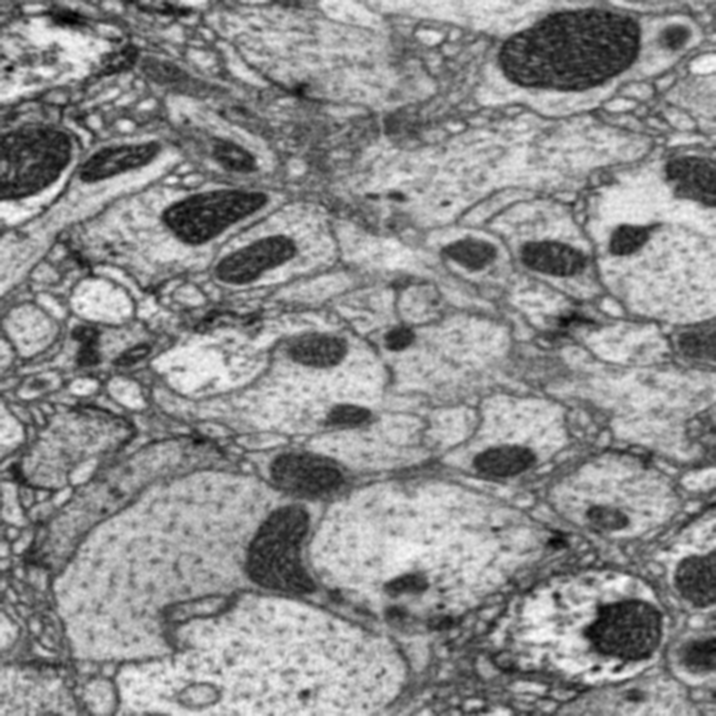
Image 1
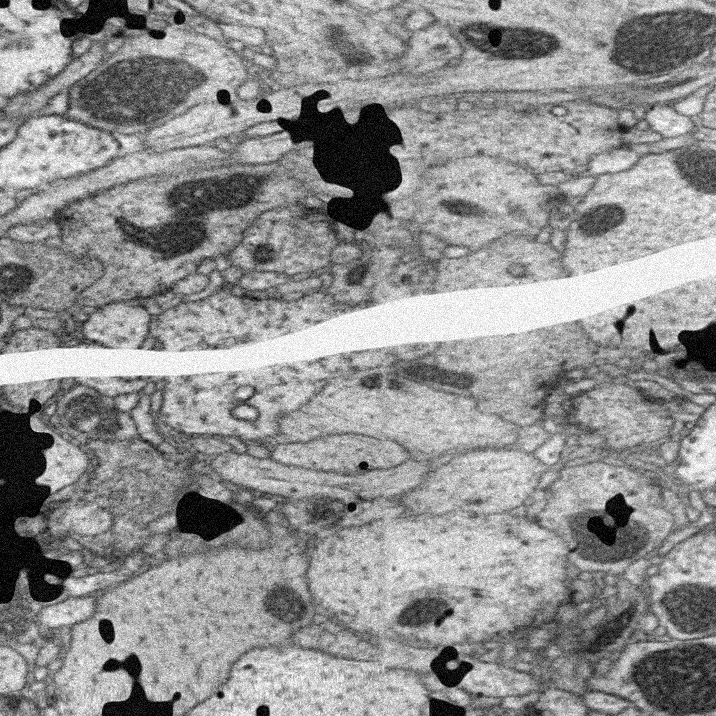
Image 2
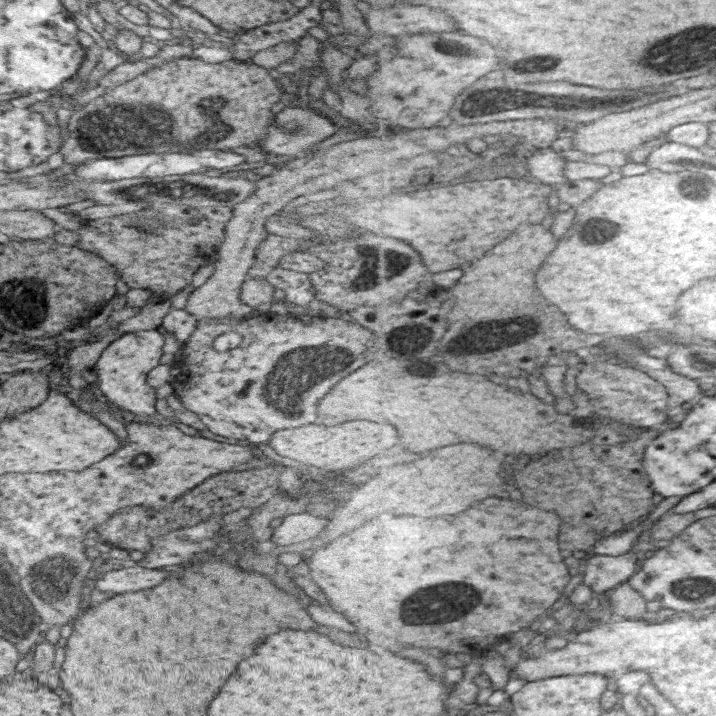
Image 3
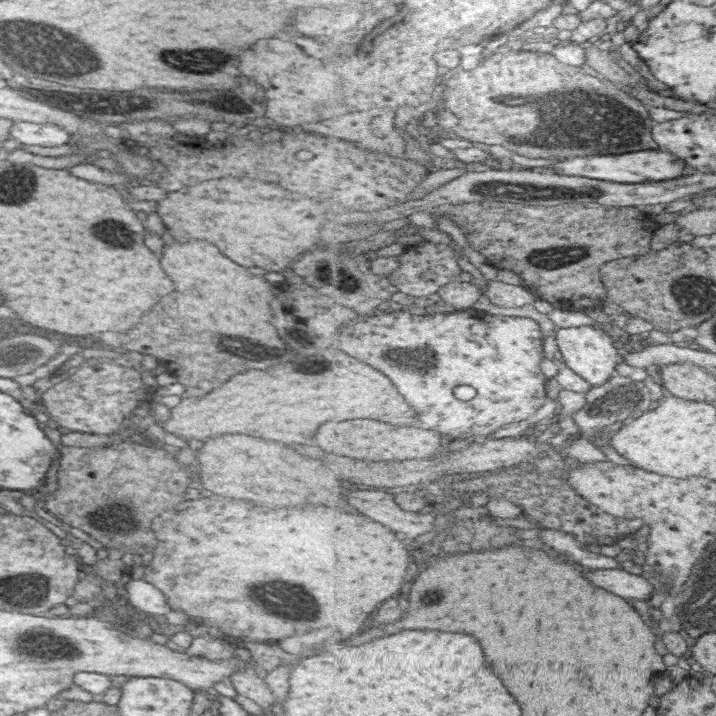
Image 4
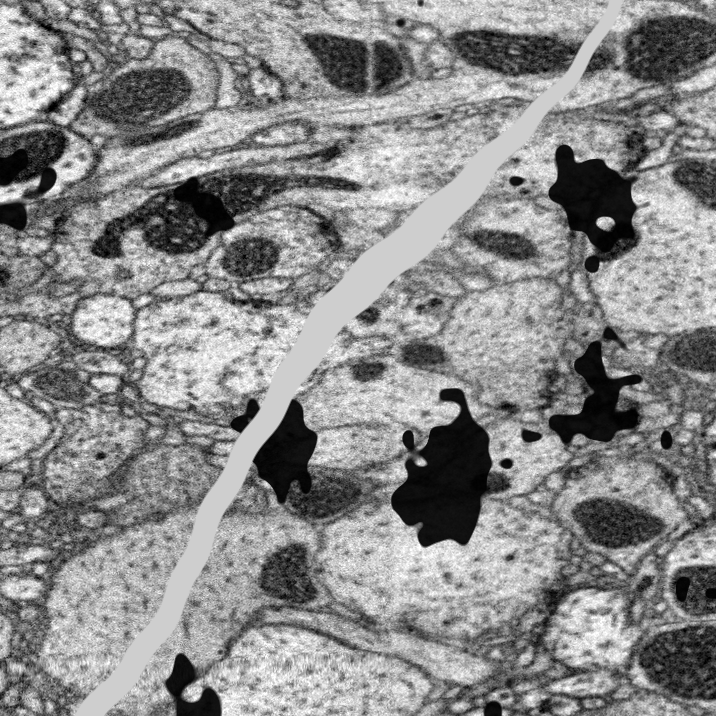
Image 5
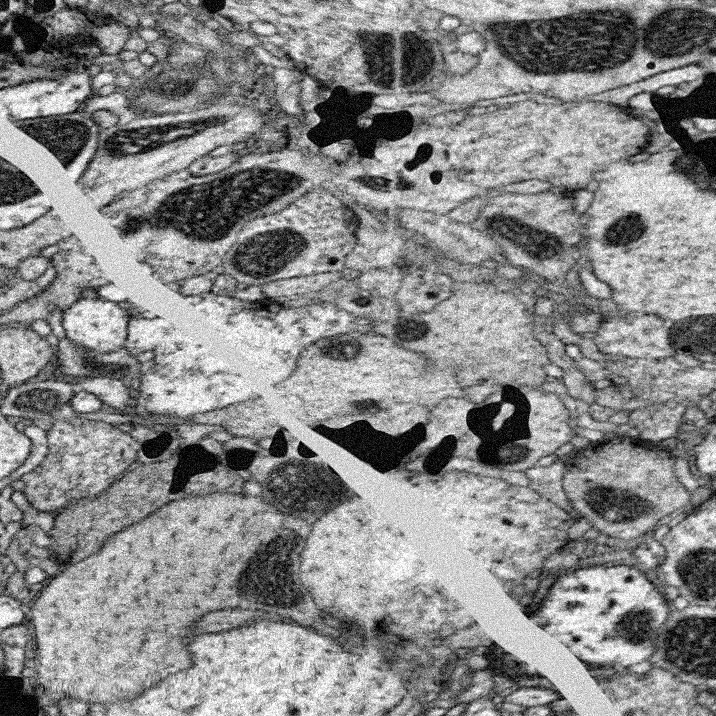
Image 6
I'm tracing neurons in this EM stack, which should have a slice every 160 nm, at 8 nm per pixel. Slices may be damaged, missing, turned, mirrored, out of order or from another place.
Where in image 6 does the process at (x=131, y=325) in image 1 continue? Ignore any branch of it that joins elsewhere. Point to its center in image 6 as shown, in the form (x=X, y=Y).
(x=73, y=361)

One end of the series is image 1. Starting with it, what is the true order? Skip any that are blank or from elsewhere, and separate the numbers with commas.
1, 6, 5, 2, 4, 3

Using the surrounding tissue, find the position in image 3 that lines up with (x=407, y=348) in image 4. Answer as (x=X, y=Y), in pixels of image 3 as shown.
(x=308, y=348)

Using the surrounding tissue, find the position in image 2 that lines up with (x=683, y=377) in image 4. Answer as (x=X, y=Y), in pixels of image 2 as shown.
(x=34, y=393)

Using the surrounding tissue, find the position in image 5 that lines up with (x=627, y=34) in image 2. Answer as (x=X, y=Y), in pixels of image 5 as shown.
(x=632, y=44)

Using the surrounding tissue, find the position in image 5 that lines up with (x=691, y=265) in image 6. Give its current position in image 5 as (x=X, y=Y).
(x=690, y=276)

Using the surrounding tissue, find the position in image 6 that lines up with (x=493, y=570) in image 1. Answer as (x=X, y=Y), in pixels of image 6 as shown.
(x=507, y=556)

